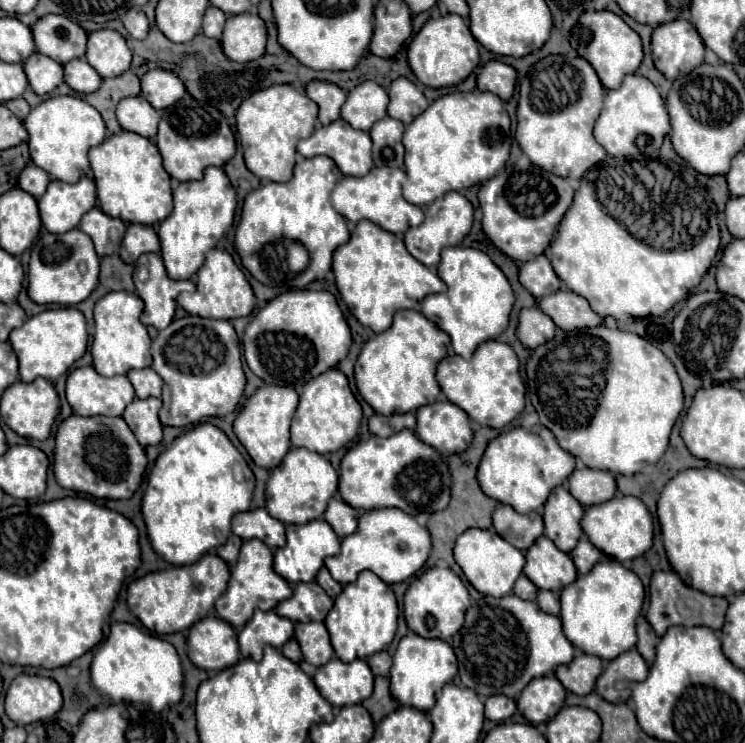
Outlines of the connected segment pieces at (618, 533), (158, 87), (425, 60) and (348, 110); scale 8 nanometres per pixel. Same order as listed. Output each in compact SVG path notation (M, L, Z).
M621 493L607 503L587 507L581 521L581 529L599 551L603 551L605 555L617 561L641 557L653 543L653 521L647 507L643 505L641 499Z
M153 69L147 71L141 77L141 95L157 109L163 111L171 105L175 105L175 101L181 101L185 95L185 85L181 83L181 79L165 69Z
M445 15L439 19L429 19L421 27L407 47L407 57L415 77L423 85L439 89L457 85L473 73L473 69L479 65L479 45L459 15Z
M363 81L349 91L347 101L343 103L341 117L361 131L369 131L371 125L387 115L389 97L381 85L375 81Z

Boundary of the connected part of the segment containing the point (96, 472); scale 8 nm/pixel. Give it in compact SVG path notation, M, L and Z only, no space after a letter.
M71 415L57 427L55 435L55 463L53 473L61 487L79 493L89 493L97 499L129 499L137 491L147 467L145 449L135 441L135 435L123 421L123 417L81 417Z

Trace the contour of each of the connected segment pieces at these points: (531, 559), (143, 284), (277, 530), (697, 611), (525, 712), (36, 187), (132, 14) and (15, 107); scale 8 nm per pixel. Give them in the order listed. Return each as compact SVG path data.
M541 535L533 547L525 553L527 563L523 569L523 575L533 581L537 589L549 589L549 591L561 591L577 577L577 569L571 561L571 557L555 547L555 543Z
M145 253L136 262L133 281L137 295L143 299L145 309L141 313L143 325L165 329L175 315L175 297L183 291L193 291L191 281L173 281L167 277L163 259L157 253Z
M251 509L245 513L237 513L231 521L231 527L233 533L243 541L259 539L271 549L285 545L285 525L273 519L267 509Z
M657 571L651 577L649 609L647 609L645 617L651 623L651 627L655 629L655 633L659 633L659 637L663 637L663 633L673 625L683 625L683 627L703 625L703 627L709 627L715 633L719 633L723 627L727 605L729 603L723 597L709 597L705 593L699 593L697 589L683 585L683 581L679 579L679 575L675 571Z
M545 675L531 681L531 685L527 685L527 689L523 689L521 697L517 699L519 713L533 725L551 721L563 705L565 689L555 675Z
M29 163L29 165L23 169L23 173L19 175L19 187L21 187L23 191L31 193L31 195L37 197L37 199L45 193L47 185L49 185L49 175L47 175L43 169L39 169L37 165L33 165L33 163Z
M131 9L127 15L123 15L123 25L133 39L145 39L147 37L149 21L141 9Z
M19 97L19 99L13 99L13 101L7 101L5 103L7 105L7 109L11 109L11 113L15 113L21 121L27 117L27 113L31 111L31 107L29 107L29 103L23 99L23 97Z

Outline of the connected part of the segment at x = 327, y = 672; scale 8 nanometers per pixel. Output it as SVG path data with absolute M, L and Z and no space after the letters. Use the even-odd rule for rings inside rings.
M331 659L327 665L317 667L313 681L333 707L357 705L373 693L373 673L361 659L351 663Z

